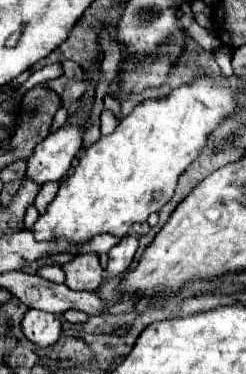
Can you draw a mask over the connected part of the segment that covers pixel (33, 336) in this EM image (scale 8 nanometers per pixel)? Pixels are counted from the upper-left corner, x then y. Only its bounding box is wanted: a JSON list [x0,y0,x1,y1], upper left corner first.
[21,309,61,347]

